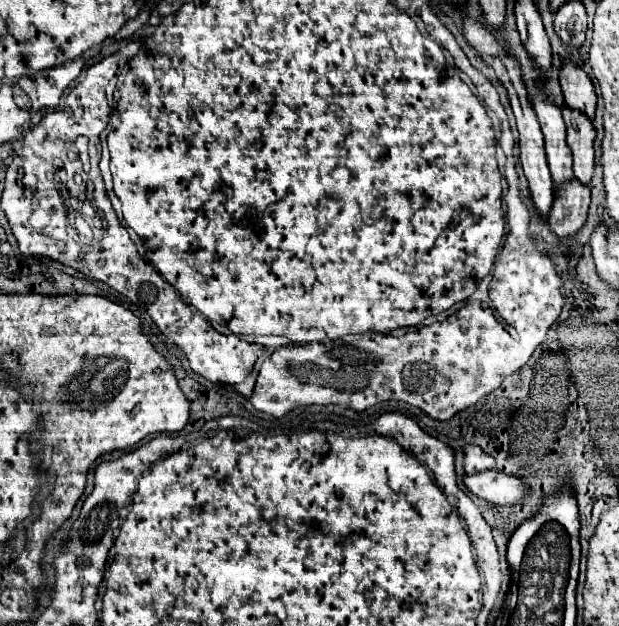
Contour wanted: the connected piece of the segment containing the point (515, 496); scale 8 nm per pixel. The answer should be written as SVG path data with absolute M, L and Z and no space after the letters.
M496 469L478 471L474 475L464 475L464 485L476 497L498 505L498 507L512 507L522 501L526 487L520 479L508 477Z

